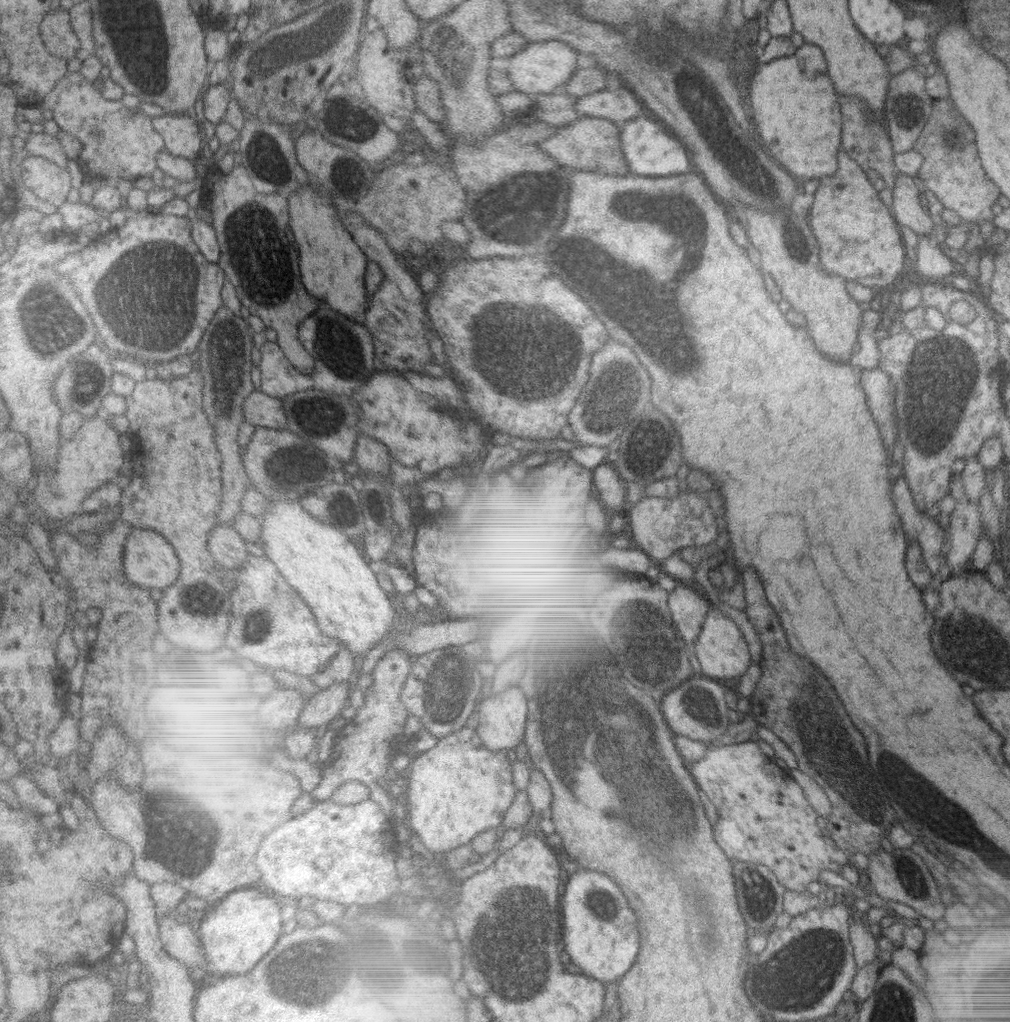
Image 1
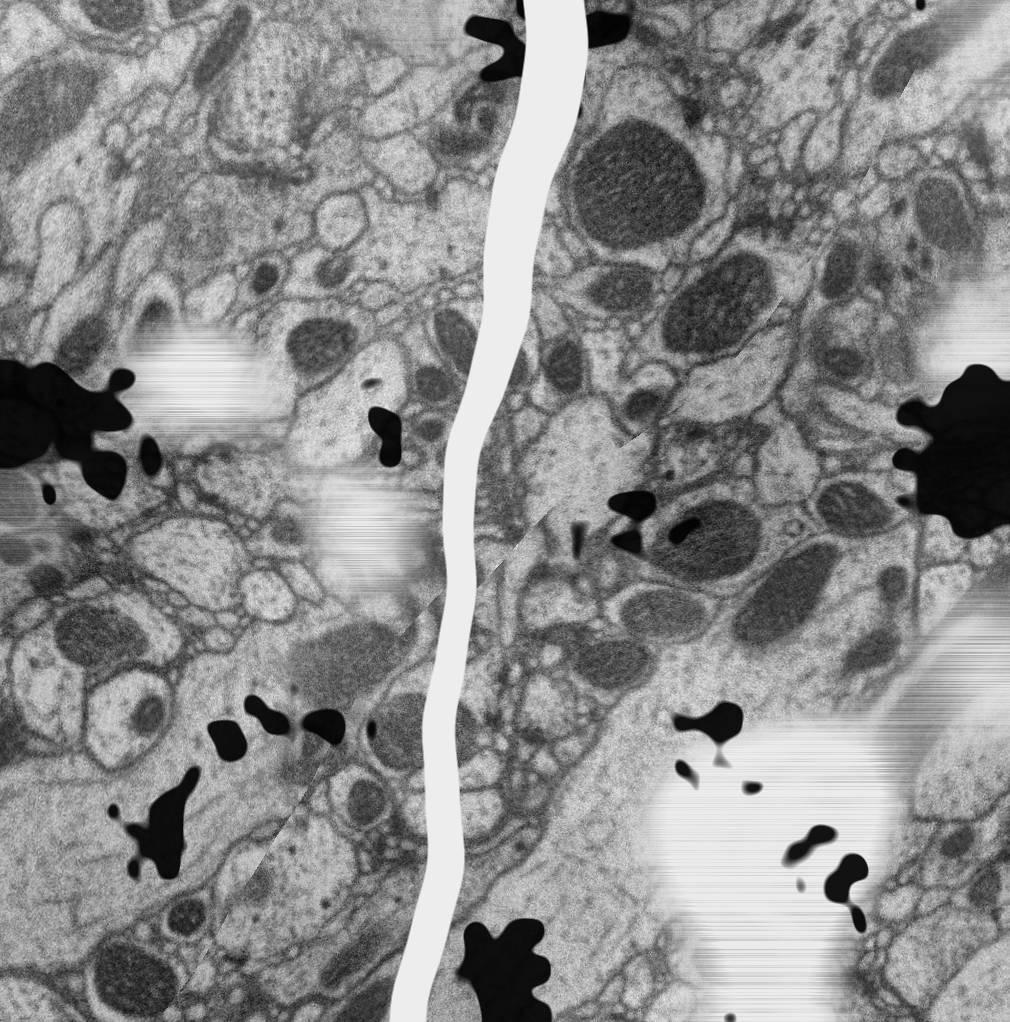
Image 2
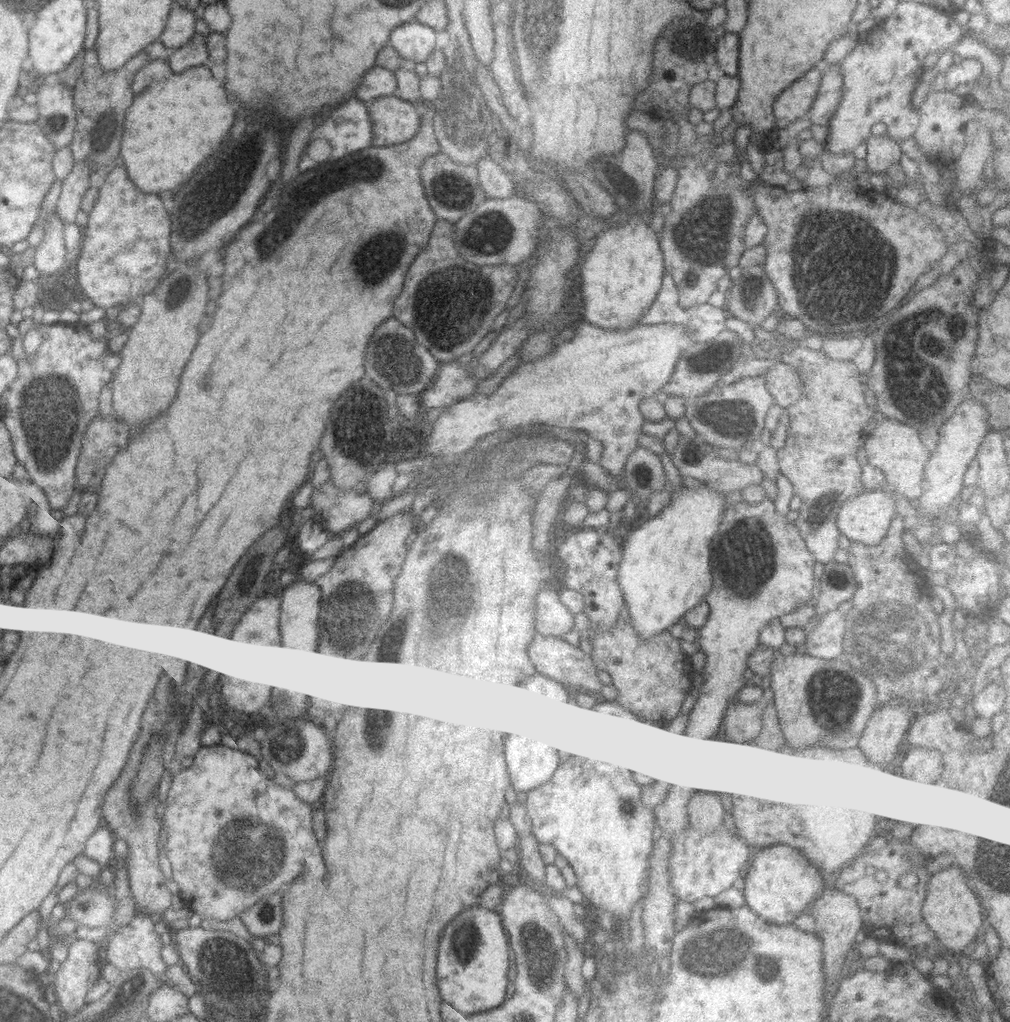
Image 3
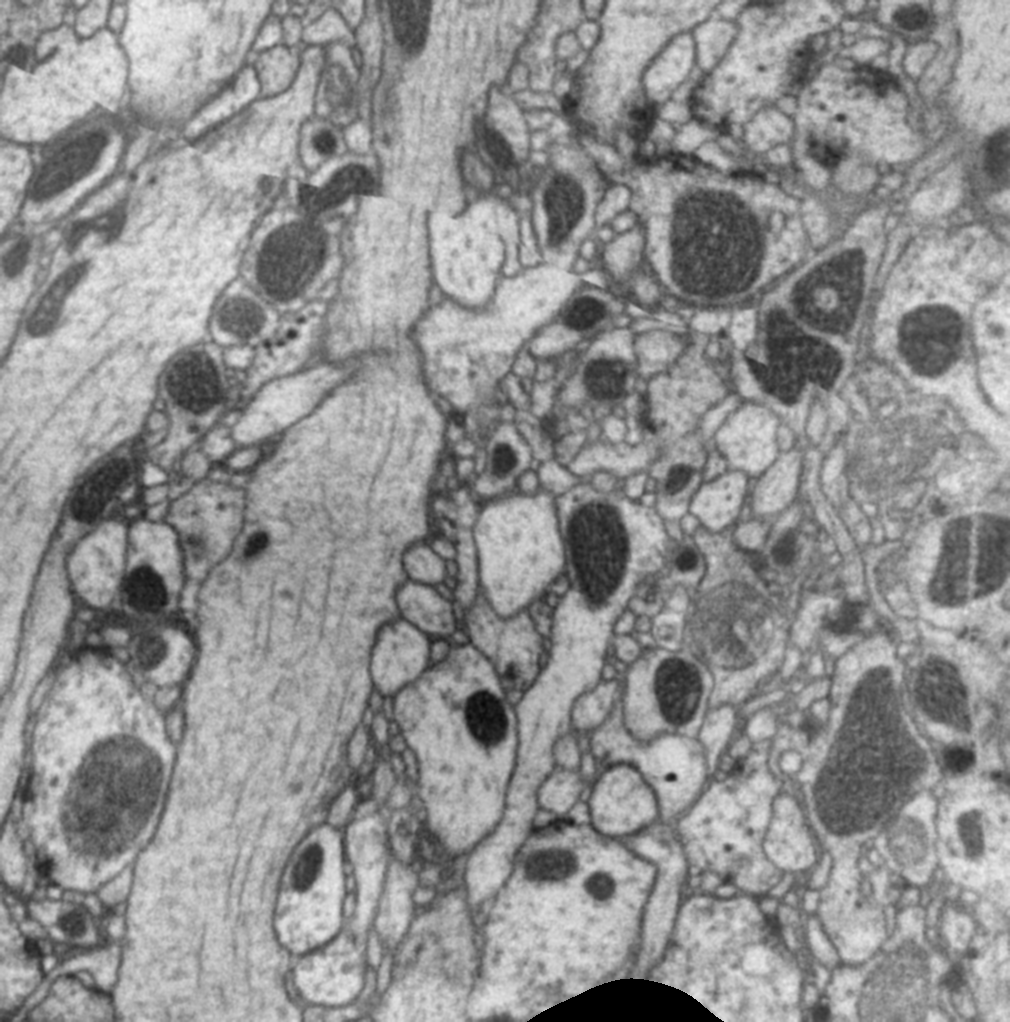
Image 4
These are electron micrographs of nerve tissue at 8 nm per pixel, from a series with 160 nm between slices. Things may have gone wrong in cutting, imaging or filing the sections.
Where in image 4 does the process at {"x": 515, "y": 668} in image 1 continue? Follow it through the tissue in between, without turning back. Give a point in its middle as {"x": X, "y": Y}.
{"x": 418, "y": 604}

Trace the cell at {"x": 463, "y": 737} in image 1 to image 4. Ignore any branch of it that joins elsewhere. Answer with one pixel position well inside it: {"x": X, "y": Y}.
{"x": 458, "y": 720}

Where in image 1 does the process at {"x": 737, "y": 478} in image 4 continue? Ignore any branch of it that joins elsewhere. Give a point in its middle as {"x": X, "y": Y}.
{"x": 151, "y": 561}

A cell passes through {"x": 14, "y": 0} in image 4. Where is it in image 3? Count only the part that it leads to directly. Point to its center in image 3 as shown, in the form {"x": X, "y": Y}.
{"x": 101, "y": 97}

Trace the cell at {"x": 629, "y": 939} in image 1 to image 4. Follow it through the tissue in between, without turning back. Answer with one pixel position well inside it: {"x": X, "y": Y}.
{"x": 307, "y": 907}

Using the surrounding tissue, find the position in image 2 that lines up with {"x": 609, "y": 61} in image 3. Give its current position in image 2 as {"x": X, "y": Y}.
{"x": 935, "y": 301}

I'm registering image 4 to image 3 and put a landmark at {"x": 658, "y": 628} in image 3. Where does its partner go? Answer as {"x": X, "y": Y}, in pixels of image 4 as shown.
{"x": 516, "y": 585}

